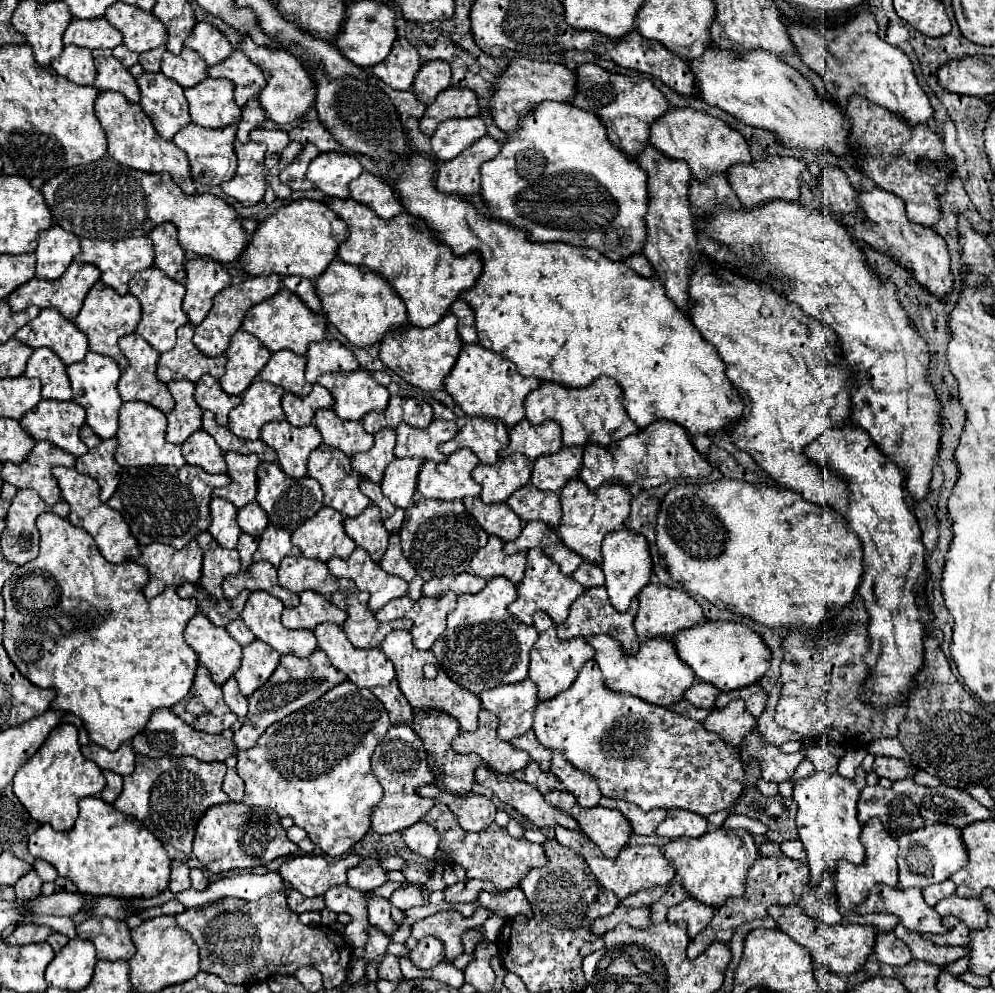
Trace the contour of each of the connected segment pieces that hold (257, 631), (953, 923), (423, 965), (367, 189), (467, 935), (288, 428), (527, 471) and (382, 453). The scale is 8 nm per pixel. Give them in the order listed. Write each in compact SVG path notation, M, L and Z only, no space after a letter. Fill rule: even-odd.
M263 590L251 592L241 618L257 640L267 642L279 654L295 654L299 658L311 656L317 648L315 634L309 630L289 630L281 624L283 602Z
M945 916L943 926L947 928L947 934L931 934L927 938L939 946L967 946L971 942L971 930L957 918Z
M429 936L429 938L423 938L417 942L417 946L411 950L409 954L411 962L419 968L419 970L431 970L435 968L439 962L443 962L445 954L443 954L443 944Z
M363 172L349 184L351 198L359 204L371 208L381 218L393 218L403 212L399 198L395 196L393 188L379 176L371 172Z
M471 928L462 934L464 953L471 953L475 949L477 940L484 936L478 928Z
M287 420L265 424L261 430L261 440L277 452L281 470L291 478L301 478L307 474L309 454L323 444L321 434L313 424L297 428Z
M509 456L493 466L477 464L473 470L473 480L481 484L481 500L485 504L501 504L505 502L517 488L525 486L531 478L533 460L527 456Z
M379 430L375 434L375 446L367 452L359 452L351 458L351 466L361 478L371 482L381 482L387 464L395 458L395 430Z

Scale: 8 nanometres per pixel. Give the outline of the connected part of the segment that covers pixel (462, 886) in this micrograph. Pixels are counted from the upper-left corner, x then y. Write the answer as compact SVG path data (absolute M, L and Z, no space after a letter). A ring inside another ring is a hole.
M463 880L463 882L457 882L453 886L447 886L445 890L445 900L447 902L475 902L479 892L497 892L497 888L487 882L487 880Z

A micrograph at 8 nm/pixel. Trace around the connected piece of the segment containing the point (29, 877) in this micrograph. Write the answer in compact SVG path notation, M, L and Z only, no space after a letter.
M29 872L25 874L17 884L15 884L15 894L17 894L17 900L31 900L35 896L41 894L41 878L37 876L37 872Z

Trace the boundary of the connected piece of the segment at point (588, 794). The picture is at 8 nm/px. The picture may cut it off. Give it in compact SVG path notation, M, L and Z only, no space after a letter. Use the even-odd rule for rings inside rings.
M553 752L553 760L551 760L551 772L563 782L563 786L577 798L577 802L583 808L593 808L599 804L601 800L601 792L597 788L597 782L591 780L589 774L579 772L577 768L573 768L561 752Z

